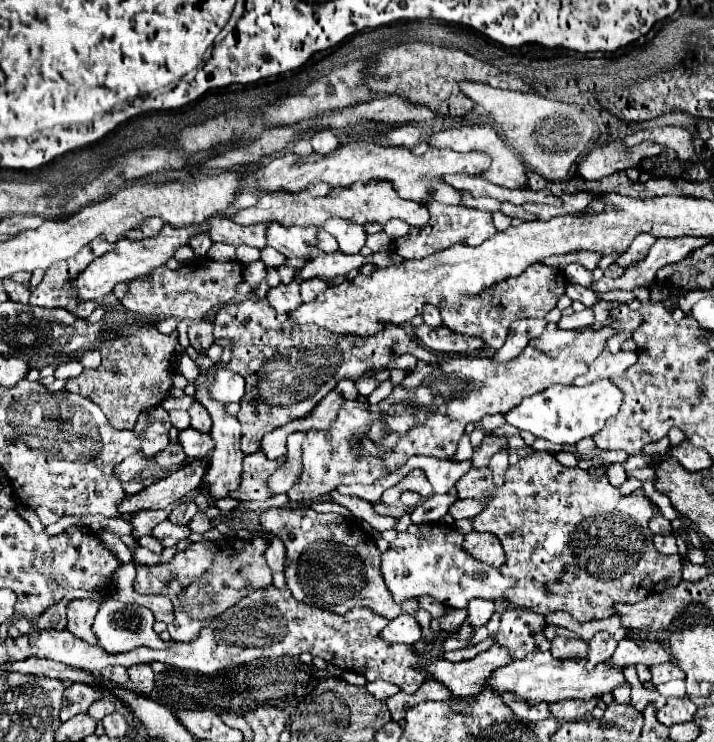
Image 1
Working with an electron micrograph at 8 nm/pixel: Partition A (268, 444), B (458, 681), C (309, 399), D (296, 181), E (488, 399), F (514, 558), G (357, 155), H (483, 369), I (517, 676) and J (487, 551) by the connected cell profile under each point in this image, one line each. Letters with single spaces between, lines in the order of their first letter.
A
B
C
D G
E H
F
I
J

